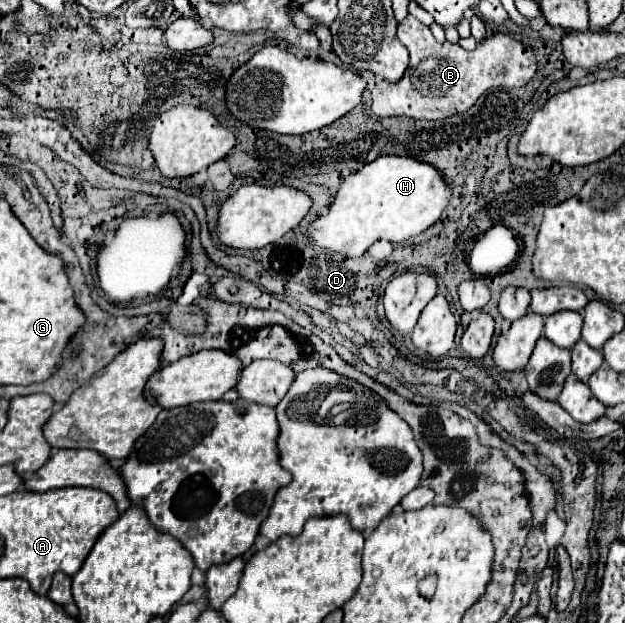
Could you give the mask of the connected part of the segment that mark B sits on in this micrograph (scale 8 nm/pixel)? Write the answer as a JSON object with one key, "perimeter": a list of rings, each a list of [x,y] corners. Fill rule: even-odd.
{"perimeter":[[[407,16],[397,28],[397,38],[409,50],[411,62],[399,82],[381,80],[375,84],[371,92],[371,110],[377,116],[443,120],[457,112],[469,110],[489,88],[525,86],[537,70],[537,60],[531,46],[509,34],[493,34],[491,38],[477,42],[477,48],[469,52],[459,44],[437,42],[427,26],[423,26],[413,16]]]}

